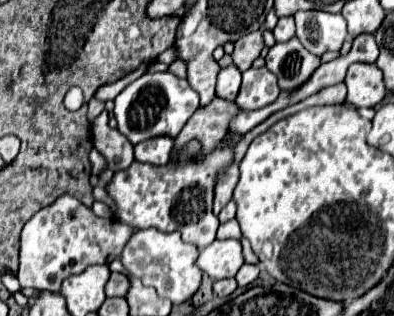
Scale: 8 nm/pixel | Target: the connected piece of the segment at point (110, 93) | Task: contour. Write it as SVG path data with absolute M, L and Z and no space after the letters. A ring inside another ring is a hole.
M139 67L137 71L133 71L133 73L129 73L127 77L121 77L119 81L115 81L115 83L105 83L105 85L101 85L99 89L97 89L97 93L95 93L95 99L99 99L99 101L103 101L103 103L107 103L107 101L113 101L129 83L133 83L133 79L137 79L137 77L141 77L143 73L145 73L145 69L147 67Z

